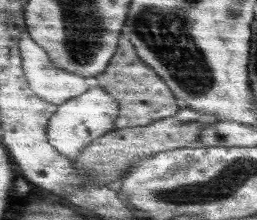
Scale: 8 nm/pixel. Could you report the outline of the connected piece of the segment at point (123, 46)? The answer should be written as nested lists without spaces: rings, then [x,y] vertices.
[[[122,34],[108,66],[102,74],[95,77],[98,80],[98,87],[102,87],[118,103],[118,116],[114,118],[116,119],[114,122],[116,129],[146,126],[156,120],[168,118],[180,110],[168,85],[156,71],[149,69],[148,65],[144,64],[144,61],[138,57],[134,45]]]

